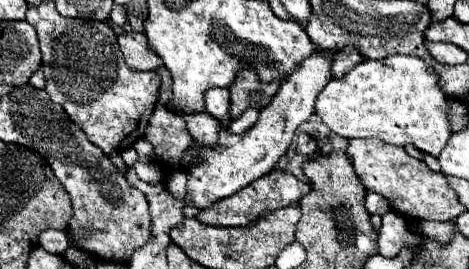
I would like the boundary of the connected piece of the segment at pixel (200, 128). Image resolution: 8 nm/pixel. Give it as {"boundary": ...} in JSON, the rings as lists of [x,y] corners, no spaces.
{"boundary":[[[196,112],[196,114],[184,114],[184,120],[188,124],[193,140],[204,146],[216,146],[218,132],[222,128],[220,122],[216,122],[216,118],[212,118],[208,112]]]}

